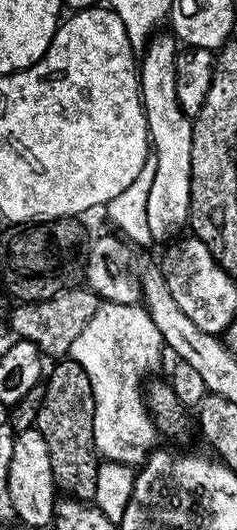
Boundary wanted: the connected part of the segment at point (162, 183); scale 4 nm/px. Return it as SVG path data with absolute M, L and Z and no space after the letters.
M155 33L141 51L138 82L142 85L142 107L146 109L154 167L152 188L148 191L148 232L152 232L155 244L170 244L187 229L190 221L188 172L192 168L194 124L177 102L176 60L180 53L179 43L173 33L162 33Z

